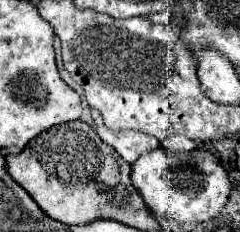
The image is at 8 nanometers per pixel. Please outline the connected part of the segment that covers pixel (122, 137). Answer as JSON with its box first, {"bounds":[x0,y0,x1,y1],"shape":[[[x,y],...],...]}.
{"bounds":[95,123,161,163],"shape":[[[97,123],[95,129],[97,129],[99,137],[107,145],[111,145],[127,163],[137,161],[141,153],[145,153],[145,151],[155,149],[155,147],[161,145],[159,139],[147,137],[145,133],[139,133],[139,131],[111,131],[103,123]]]}

